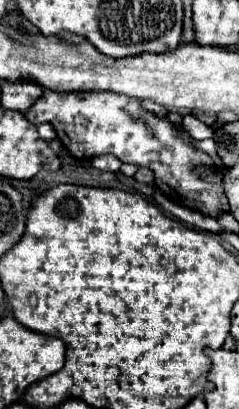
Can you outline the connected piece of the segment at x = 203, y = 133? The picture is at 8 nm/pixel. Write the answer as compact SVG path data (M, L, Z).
M187 114L183 116L183 128L191 134L191 138L195 140L205 140L205 138L211 138L213 136L213 128L203 124L201 120L197 120L193 114Z

